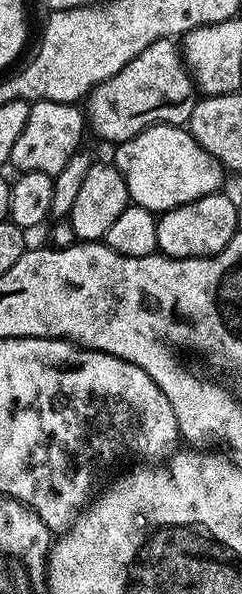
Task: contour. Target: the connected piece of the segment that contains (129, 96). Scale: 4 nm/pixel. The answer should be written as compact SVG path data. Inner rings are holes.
M172 39L156 40L123 70L102 84L97 84L87 97L87 124L105 140L120 142L138 136L153 124L188 125L195 103L195 85L184 63L182 53Z

